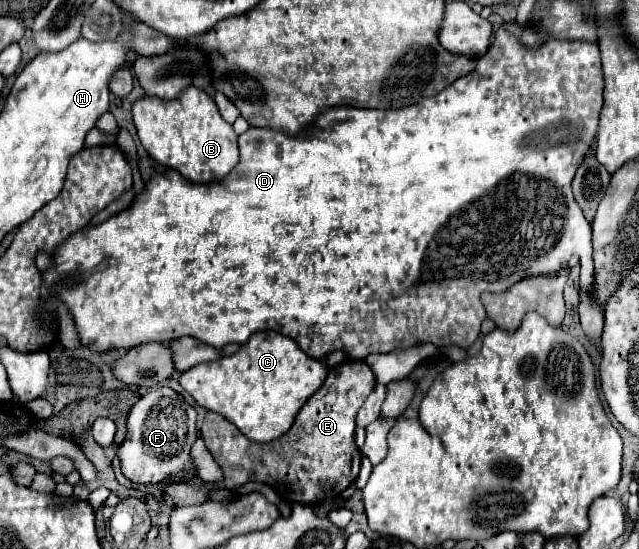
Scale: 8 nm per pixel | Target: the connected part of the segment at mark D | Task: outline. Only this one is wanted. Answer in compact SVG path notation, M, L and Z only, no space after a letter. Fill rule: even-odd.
M498 29L494 33L494 39L492 39L492 45L488 49L486 55L478 57L476 59L476 67L472 73L456 79L452 85L448 85L444 91L440 91L438 95L434 97L426 97L422 99L420 103L416 105L410 105L410 107L402 107L402 109L394 109L394 111L384 111L384 109L356 109L356 107L334 107L334 109L328 109L324 113L318 115L318 121L316 125L306 133L298 135L298 137L288 137L280 131L274 131L274 129L258 129L258 127L250 127L248 131L242 133L238 137L238 147L240 152L240 159L236 169L232 169L232 173L228 177L224 177L224 181L218 181L218 183L212 183L212 185L196 185L196 183L188 183L186 179L182 179L180 173L176 171L166 171L164 175L154 175L146 189L138 195L136 203L110 217L108 221L100 223L98 227L92 227L92 229L86 229L86 231L78 231L74 233L70 239L66 239L58 249L56 253L52 255L54 259L54 269L44 273L44 289L42 289L42 297L56 309L58 307L58 301L62 299L72 317L74 317L74 323L76 323L76 329L78 329L78 335L80 335L80 341L84 347L88 349L94 349L94 351L108 351L112 347L122 347L122 349L130 349L130 347L136 347L140 343L166 343L170 339L176 339L176 337L184 337L184 335L190 335L194 339L200 339L202 343L210 345L210 347L224 347L226 343L246 343L250 335L258 333L258 331L264 331L264 329L272 329L272 331L278 331L286 337L292 337L294 341L298 341L300 349L304 349L304 353L308 353L310 357L314 359L324 359L330 351L344 351L346 355L354 357L354 359L364 359L372 353L390 353L390 351L396 351L396 349L408 349L408 347L414 347L416 343L434 343L434 345L458 345L462 349L468 349L478 333L480 333L480 323L484 321L484 307L480 303L480 295L490 291L490 293L502 293L504 289L510 289L514 283L522 281L524 277L538 277L538 275L556 275L560 273L562 269L568 267L568 259L572 255L577 255L580 258L580 323L582 323L582 329L588 337L592 337L598 345L598 339L602 335L602 325L604 325L604 311L602 307L592 301L594 297L590 295L590 289L592 289L592 281L594 281L594 263L592 263L592 229L590 229L590 223L584 219L582 215L582 209L578 207L578 203L574 201L572 197L572 179L576 175L576 169L580 167L594 135L596 135L596 127L598 127L598 117L600 117L600 109L602 109L602 89L604 89L604 81L602 81L602 69L600 69L600 53L598 53L598 45L588 45L584 41L546 41L544 45L536 47L536 49L530 49L526 47L516 35L512 35L510 31L506 29Z

